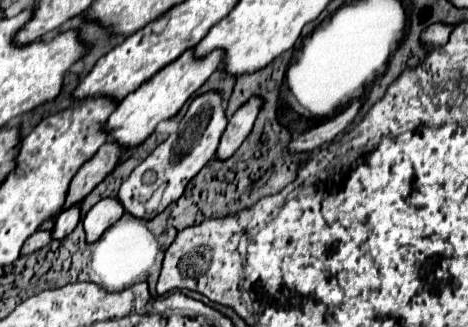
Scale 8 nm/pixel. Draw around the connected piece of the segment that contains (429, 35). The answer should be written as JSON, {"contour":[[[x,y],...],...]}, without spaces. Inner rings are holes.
{"contour":[[[432,24],[428,26],[424,32],[422,32],[422,40],[428,48],[434,48],[434,46],[440,46],[440,44],[446,44],[448,42],[448,36],[450,36],[450,26],[446,24]]]}

